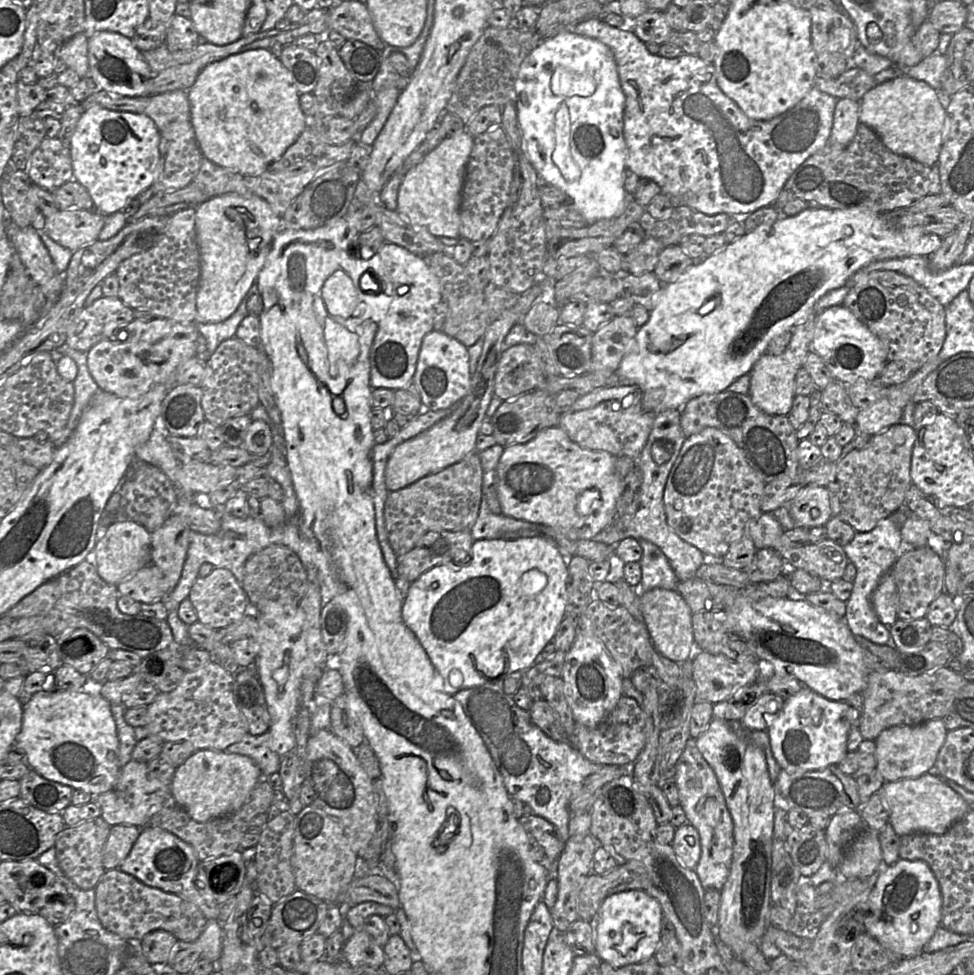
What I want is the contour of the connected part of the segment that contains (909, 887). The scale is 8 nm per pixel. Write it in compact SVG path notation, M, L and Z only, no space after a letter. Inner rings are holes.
M898 859L889 866L882 862L869 895L869 912L864 920L867 934L900 958L915 957L941 926L941 915L940 886L926 862Z

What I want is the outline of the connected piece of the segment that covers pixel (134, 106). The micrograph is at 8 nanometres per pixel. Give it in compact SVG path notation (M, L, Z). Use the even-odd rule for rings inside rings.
M101 90L81 104L84 111L85 107L98 104L109 110L145 114L154 121L160 132L176 119L190 120L190 103L186 90L139 97L126 97Z

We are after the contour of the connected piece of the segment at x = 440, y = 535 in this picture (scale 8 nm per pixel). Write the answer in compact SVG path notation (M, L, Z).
M470 530L427 532L413 549L397 557L399 577L412 583L434 566L465 565L471 559L473 541Z

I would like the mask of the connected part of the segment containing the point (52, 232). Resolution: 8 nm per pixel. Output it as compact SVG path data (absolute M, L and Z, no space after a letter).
M70 209L46 218L44 232L73 253L98 239L106 216L97 210Z

